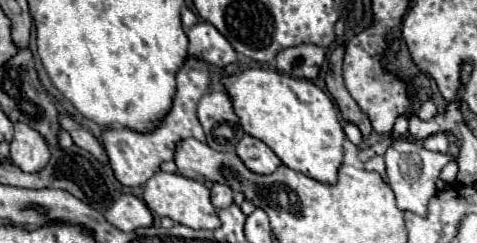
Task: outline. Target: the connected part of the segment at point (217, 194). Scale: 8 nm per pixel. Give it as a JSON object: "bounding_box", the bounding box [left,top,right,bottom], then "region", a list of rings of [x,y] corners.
{"bounding_box":[211,183,233,209],"region":[[[215,183],[215,185],[211,187],[211,203],[213,203],[215,209],[225,209],[225,207],[229,207],[229,205],[233,203],[233,191],[231,191],[231,187]]]}

